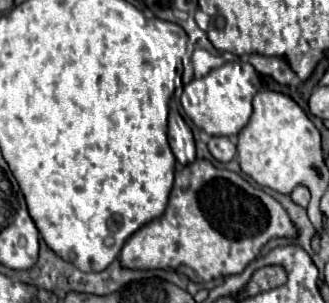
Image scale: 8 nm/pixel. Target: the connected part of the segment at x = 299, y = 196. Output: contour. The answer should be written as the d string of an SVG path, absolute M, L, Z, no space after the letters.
M297 185L293 191L291 191L291 201L305 207L309 203L309 189L305 185Z

